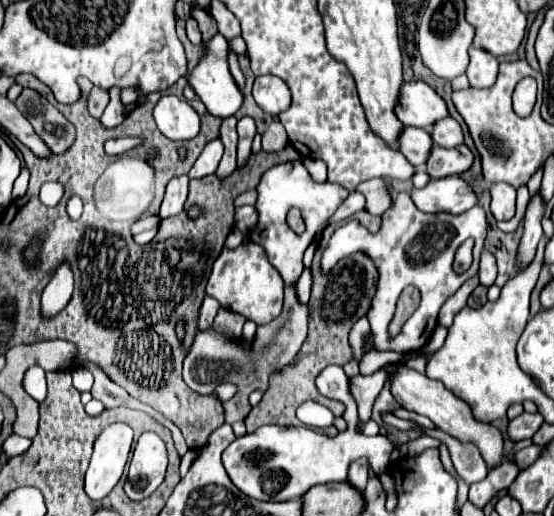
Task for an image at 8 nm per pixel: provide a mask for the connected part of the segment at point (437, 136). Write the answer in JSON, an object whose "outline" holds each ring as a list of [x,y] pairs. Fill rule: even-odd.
{"outline":[[[454,118],[440,120],[440,124],[436,124],[436,128],[432,130],[432,138],[434,144],[442,148],[456,148],[464,144],[464,132]]]}

